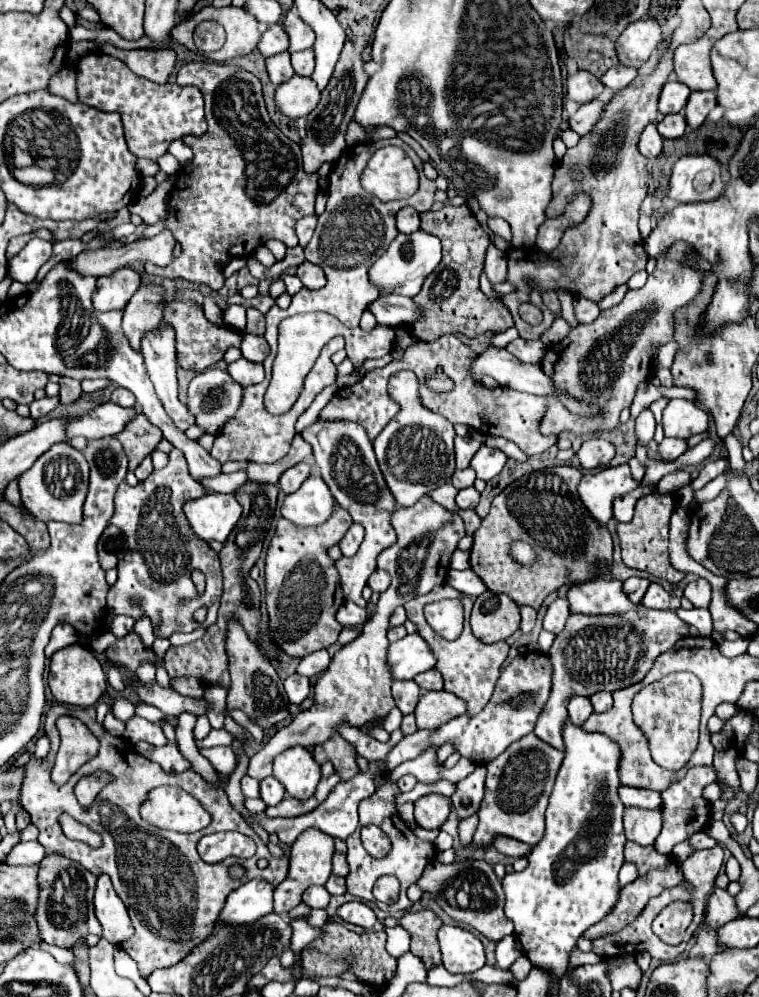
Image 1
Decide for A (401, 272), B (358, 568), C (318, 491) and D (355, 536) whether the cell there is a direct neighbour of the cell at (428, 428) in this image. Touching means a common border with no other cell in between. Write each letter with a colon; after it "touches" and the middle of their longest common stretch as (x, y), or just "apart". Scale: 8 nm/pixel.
A: apart
B: touches (383, 475)
C: apart
D: apart

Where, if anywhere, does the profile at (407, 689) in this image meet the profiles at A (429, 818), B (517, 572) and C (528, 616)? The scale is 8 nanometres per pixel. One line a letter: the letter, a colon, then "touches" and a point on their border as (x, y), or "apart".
A: apart
B: apart
C: apart

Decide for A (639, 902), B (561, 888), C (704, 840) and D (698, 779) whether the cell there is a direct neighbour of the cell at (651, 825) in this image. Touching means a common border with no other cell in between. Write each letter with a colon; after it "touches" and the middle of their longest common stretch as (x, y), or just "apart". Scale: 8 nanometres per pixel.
A: apart
B: touches (623, 825)
C: apart
D: touches (661, 827)

